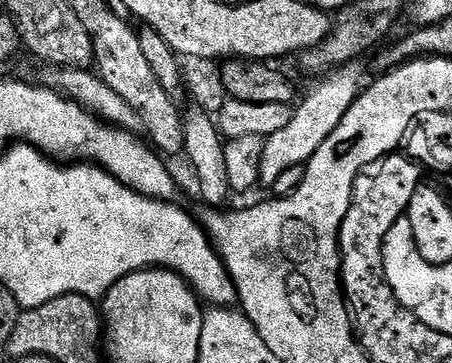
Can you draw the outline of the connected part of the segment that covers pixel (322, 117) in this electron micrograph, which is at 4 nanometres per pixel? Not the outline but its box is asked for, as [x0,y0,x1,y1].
[259,66,363,190]

